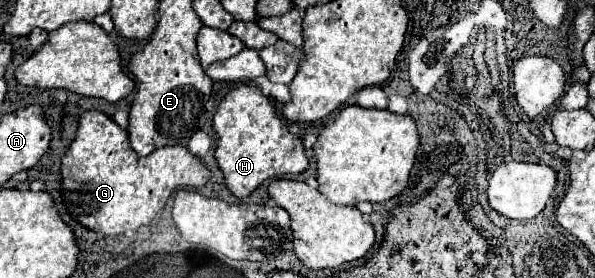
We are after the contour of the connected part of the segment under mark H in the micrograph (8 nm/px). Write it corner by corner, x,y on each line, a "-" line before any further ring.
251,84
235,86
223,96
213,116
213,130
217,134
215,160
223,172
225,186
235,198
247,198
269,178
299,174
309,166
301,138
287,130
285,120
271,104
271,98
263,96
261,90

